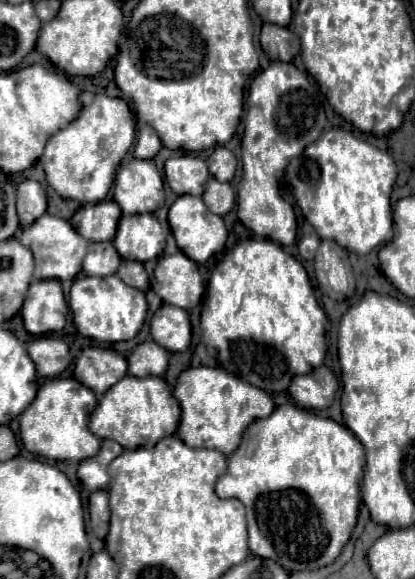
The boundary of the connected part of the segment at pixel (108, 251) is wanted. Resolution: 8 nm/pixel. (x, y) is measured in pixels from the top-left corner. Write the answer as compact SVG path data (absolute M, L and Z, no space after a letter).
M111 242L89 244L89 252L83 260L83 272L87 276L111 276L117 272L121 256L115 252Z

